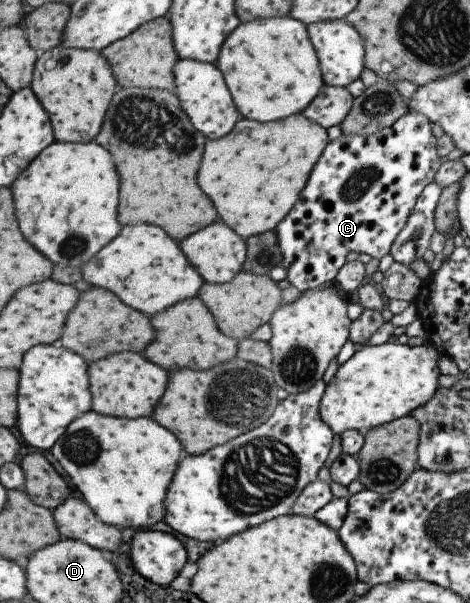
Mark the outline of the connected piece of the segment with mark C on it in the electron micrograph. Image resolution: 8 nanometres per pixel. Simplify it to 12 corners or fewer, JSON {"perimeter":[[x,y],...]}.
{"perimeter":[[427,118],[328,140],[274,227],[285,279],[381,259],[440,166]]}

